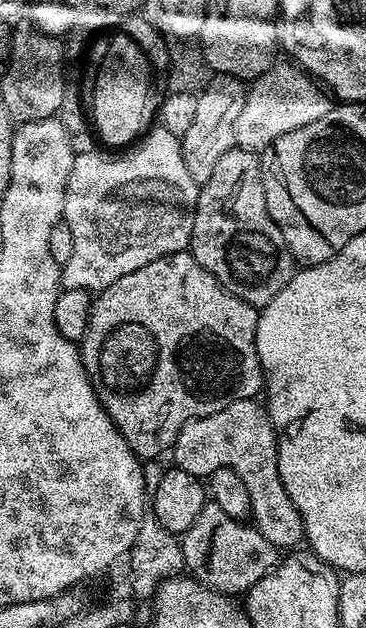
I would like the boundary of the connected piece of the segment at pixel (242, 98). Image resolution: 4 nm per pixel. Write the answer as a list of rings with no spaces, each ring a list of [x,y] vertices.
[[[215,75],[212,80],[204,91],[198,92],[197,118],[181,137],[185,169],[189,169],[195,182],[200,185],[209,181],[217,161],[221,161],[221,157],[225,157],[225,153],[229,153],[235,146],[237,117],[241,117],[241,109],[245,109],[248,93],[244,80],[235,79],[231,75]]]

